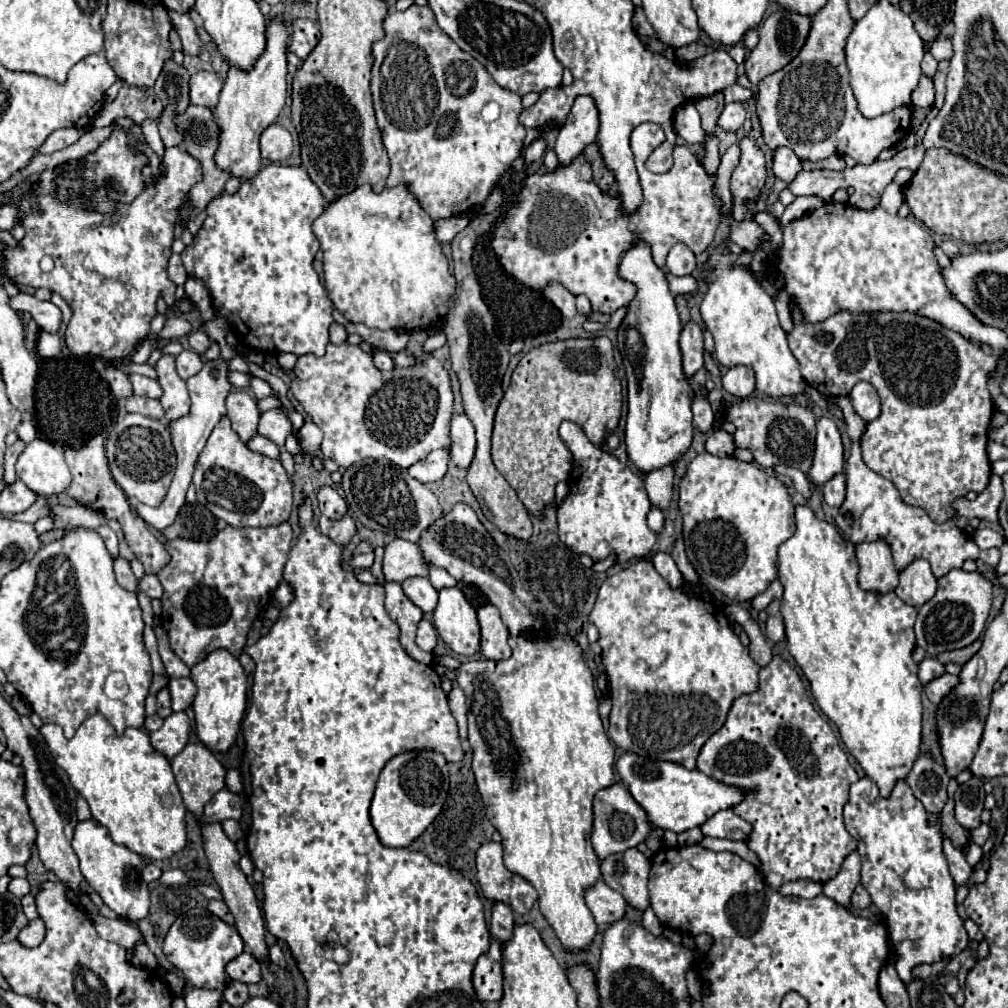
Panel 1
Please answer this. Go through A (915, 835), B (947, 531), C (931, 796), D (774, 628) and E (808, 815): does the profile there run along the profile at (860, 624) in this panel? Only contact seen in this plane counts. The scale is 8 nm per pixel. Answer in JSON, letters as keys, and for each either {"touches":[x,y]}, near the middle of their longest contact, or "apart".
{"A":{"touches":[878,788]},"B":{"touches":[842,534]},"C":{"touches":[911,767]},"D":{"touches":[782,619]},"E":{"touches":[824,715]}}

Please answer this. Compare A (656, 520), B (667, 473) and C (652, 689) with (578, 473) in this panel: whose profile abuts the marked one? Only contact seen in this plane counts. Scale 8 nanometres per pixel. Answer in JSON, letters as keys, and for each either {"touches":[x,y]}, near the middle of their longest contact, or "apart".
{"A":{"touches":[647,523]},"B":{"touches":[647,493]},"C":{"touches":[639,559]}}

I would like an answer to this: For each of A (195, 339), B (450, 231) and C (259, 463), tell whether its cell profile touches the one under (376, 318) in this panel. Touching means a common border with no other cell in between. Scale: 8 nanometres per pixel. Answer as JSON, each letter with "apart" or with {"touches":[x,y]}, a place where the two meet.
{"A":"apart","B":{"touches":[435,235]},"C":"apart"}

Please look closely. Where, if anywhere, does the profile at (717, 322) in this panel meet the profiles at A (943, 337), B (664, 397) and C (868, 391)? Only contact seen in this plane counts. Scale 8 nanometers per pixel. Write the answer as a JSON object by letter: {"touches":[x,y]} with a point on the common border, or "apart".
{"A":{"touches":[801,371]},"B":"apart","C":"apart"}

